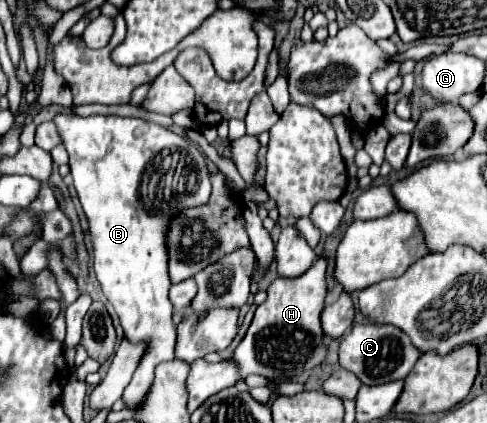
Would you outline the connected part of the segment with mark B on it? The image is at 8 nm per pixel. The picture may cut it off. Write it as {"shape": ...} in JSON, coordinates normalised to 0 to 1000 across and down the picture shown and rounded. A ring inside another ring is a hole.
{"shape":[[[144,267],[144,272],[115,272],[111,296],[119,300],[131,348],[144,366],[144,404],[152,418],[164,485],[181,518],[181,546],[185,546],[189,589],[193,589],[193,641],[209,674],[209,688],[218,707],[230,716],[238,745],[246,749],[246,764],[263,801],[304,811],[304,839],[296,839],[296,849],[287,853],[279,887],[271,891],[267,910],[255,920],[255,934],[251,934],[259,948],[259,962],[279,962],[279,953],[296,943],[296,934],[304,929],[304,915],[312,910],[312,877],[320,858],[357,849],[361,768],[353,764],[357,735],[345,707],[345,688],[353,678],[353,664],[345,650],[345,537],[349,537],[349,513],[361,513],[378,494],[411,489],[427,480],[431,456],[435,456],[427,376],[415,362],[407,362],[402,348],[386,348],[386,333],[361,319],[353,305],[341,305],[320,291],[304,291],[296,281],[234,277],[234,272],[160,277]],[[341,352],[378,352],[394,371],[394,381],[407,395],[402,452],[394,456],[382,452],[378,461],[337,456],[337,437],[329,437],[329,409],[320,404],[320,395],[312,404],[308,390]]]}

